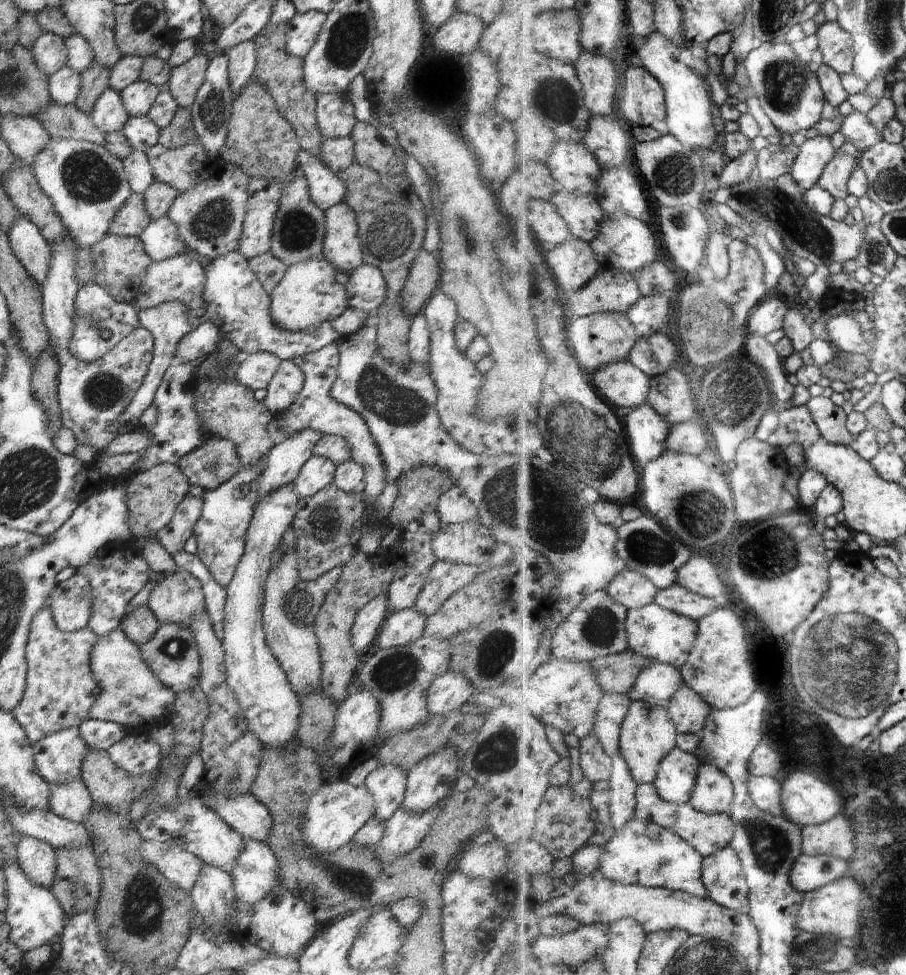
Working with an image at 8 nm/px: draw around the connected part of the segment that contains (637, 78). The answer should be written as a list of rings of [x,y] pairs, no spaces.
[[[642,66],[630,68],[626,74],[622,110],[634,126],[654,126],[670,134],[666,122],[666,90],[662,82]]]

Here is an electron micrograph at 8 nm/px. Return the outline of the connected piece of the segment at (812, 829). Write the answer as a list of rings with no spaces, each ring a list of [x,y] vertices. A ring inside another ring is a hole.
[[[842,814],[828,824],[803,827],[803,838],[803,852],[809,855],[830,854],[852,860],[856,854],[856,832]]]

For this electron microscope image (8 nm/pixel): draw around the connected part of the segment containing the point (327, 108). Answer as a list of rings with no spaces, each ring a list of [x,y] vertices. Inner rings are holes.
[[[342,94],[317,95],[316,122],[325,139],[351,136],[357,123],[352,103]]]

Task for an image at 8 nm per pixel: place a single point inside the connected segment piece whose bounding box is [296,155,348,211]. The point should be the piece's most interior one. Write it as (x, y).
(326, 189)

